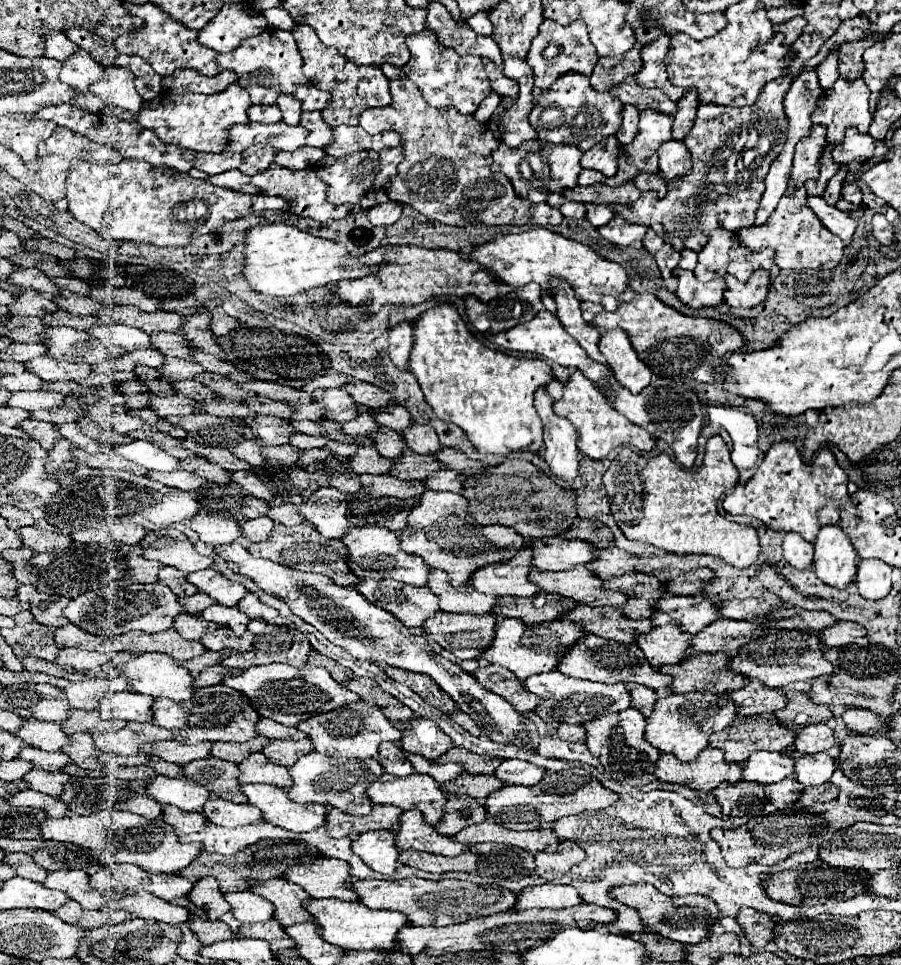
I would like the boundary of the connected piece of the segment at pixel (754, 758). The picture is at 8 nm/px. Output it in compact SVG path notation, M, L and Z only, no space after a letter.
M753 752L743 768L743 778L759 784L781 782L795 772L795 758L785 752Z

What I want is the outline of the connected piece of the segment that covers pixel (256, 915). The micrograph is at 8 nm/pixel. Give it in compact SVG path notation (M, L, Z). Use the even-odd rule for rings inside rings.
M251 890L229 892L225 896L233 908L231 912L241 922L267 922L275 914L275 906Z

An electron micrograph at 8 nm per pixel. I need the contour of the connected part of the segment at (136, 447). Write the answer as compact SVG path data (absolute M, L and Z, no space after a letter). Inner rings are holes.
M133 440L129 444L121 444L115 448L115 452L149 470L165 470L165 472L181 470L181 464L175 460L175 456L171 456L169 452L147 440Z

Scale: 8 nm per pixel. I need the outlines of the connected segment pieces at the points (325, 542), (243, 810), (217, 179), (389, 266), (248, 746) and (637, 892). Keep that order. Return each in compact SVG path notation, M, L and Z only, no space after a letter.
M303 522L299 526L283 526L277 524L271 538L267 542L255 542L249 552L255 558L265 558L283 566L291 566L291 568L299 568L303 572L319 572L325 574L329 578L333 578L337 584L341 586L357 586L361 582L361 578L357 578L351 570L349 570L349 562L347 562L347 546L341 540L335 538L325 538L321 536L309 522Z
M213 798L207 802L207 808L203 808L203 814L207 816L209 822L217 826L227 826L227 828L237 828L237 826L247 826L263 820L263 812L251 804L235 804L223 798Z
M229 170L229 172L215 174L215 176L207 176L207 182L211 182L213 186L223 186L223 188L239 190L242 193L259 193L259 188L249 186L249 176L245 176L241 170Z
M383 246L373 250L363 258L363 262L381 264L381 270L355 278L341 280L337 294L341 300L353 306L375 304L375 312L383 304L419 304L433 296L477 296L481 302L491 302L497 296L507 294L511 288L495 276L491 276L483 266L469 260L467 256L453 250L429 250L419 246Z
M255 736L255 740L249 740L245 744L239 744L239 742L213 742L213 748L211 748L211 754L215 758L221 758L221 760L229 760L229 762L243 762L251 752L259 752L261 748L265 748L269 744L267 738L263 736Z
M651 884L619 886L619 888L611 890L611 896L617 898L619 902L627 904L627 906L637 908L649 930L655 930L657 934L661 934L665 938L671 938L671 940L677 940L677 942L683 942L683 944L699 944L699 942L703 942L707 938L711 926L717 924L719 914L721 914L717 904L709 896L687 894L687 896L673 898L673 896L661 894Z

